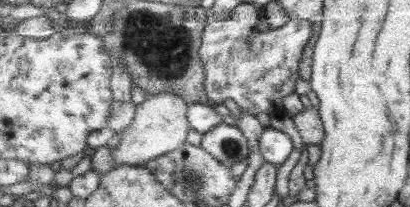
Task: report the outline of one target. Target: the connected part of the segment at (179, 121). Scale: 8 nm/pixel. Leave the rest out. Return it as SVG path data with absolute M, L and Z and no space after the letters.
M174 92L150 95L137 105L134 123L119 133L121 140L112 150L113 158L117 165L145 165L147 161L156 160L168 155L171 151L180 150L186 143L191 128L189 104L182 96Z

